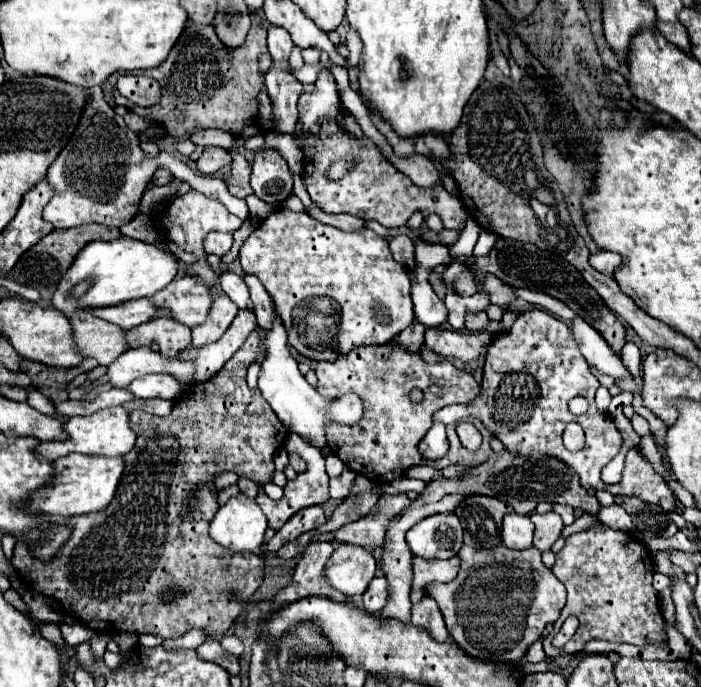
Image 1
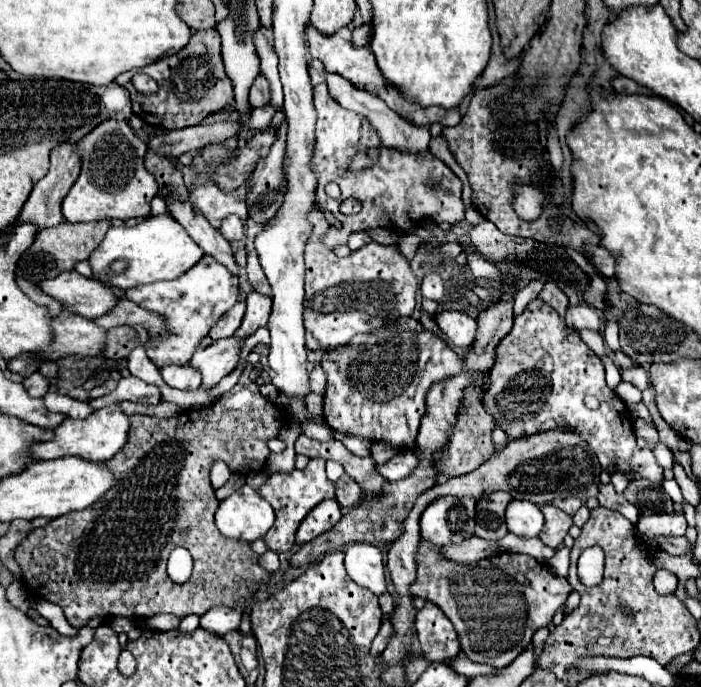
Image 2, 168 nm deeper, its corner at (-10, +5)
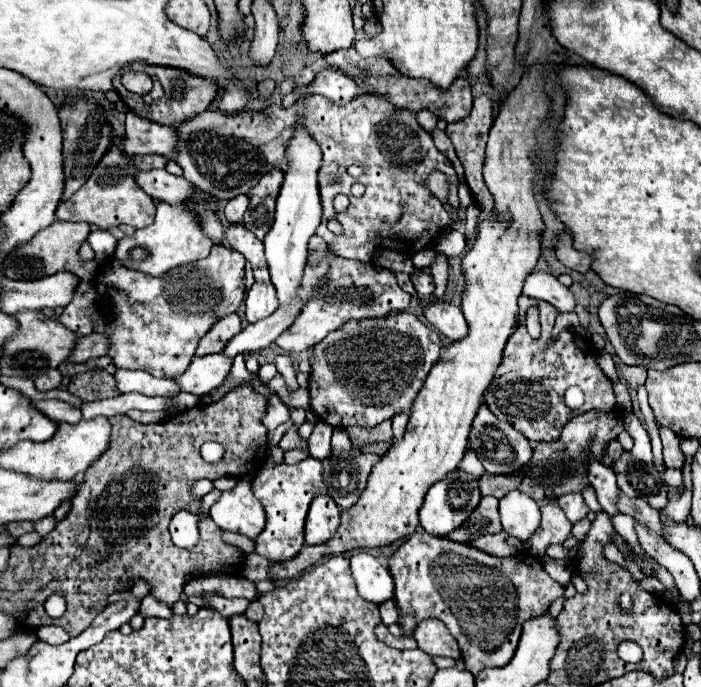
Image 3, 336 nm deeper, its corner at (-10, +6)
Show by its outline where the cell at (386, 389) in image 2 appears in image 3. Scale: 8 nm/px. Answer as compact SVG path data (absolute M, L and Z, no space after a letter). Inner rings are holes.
M397 312L389 318L379 320L363 320L363 322L347 322L339 332L331 332L323 344L313 346L311 358L311 410L327 424L335 428L347 428L347 424L359 426L375 426L383 420L391 420L397 414L411 414L411 406L421 390L429 370L441 358L441 338L437 332L427 328L415 314Z

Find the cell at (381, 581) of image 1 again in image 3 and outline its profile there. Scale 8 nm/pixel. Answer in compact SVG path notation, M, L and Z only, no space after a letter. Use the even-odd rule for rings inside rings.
M385 600L383 604L379 604L379 612L381 612L381 620L385 626L391 626L399 620L399 610L393 600Z

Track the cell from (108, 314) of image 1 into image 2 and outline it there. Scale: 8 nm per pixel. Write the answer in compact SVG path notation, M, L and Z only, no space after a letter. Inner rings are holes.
M75 269L59 273L59 277L37 283L37 289L57 299L63 309L71 309L73 313L79 313L81 317L87 319L105 315L119 301L117 295L103 283L83 277Z

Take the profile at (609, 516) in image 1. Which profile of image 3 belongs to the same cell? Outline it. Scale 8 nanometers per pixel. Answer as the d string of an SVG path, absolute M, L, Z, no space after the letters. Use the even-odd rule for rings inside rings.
M591 460L591 486L597 494L597 500L601 504L601 508L607 512L607 514L619 514L619 508L617 508L617 502L619 502L619 488L617 488L617 482L615 482L615 472L607 466L603 466L601 462L597 460Z

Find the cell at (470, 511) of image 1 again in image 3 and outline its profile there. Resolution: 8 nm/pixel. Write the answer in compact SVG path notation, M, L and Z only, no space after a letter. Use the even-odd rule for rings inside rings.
M483 496L475 512L469 516L467 524L451 532L451 536L447 538L451 538L453 542L467 542L467 540L475 540L475 536L495 534L495 532L501 532L499 500L495 496Z

